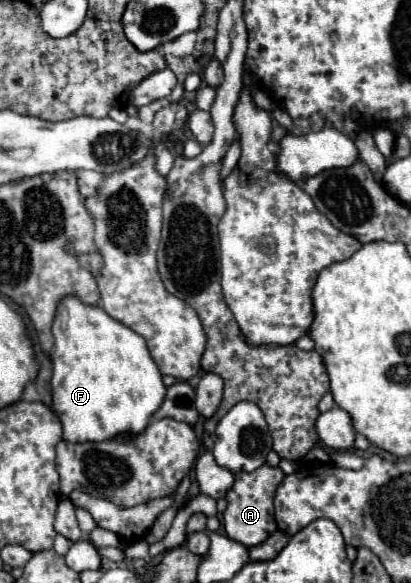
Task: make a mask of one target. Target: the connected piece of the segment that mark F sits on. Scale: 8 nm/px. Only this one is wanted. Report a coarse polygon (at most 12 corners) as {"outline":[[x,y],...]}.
{"outline":[[58,303],[52,409],[72,443],[144,431],[166,385],[144,337]]}

